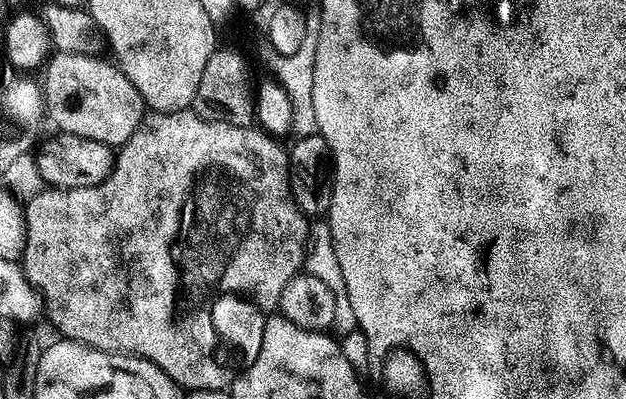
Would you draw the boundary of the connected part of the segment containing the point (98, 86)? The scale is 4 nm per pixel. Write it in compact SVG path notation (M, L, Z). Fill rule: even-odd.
M54 52L43 66L45 81L43 92L45 94L45 112L48 120L54 121L60 132L79 135L83 139L95 139L95 143L120 147L139 127L141 118L147 112L147 106L139 91L136 90L124 71L112 60L104 61L93 53L59 53Z

